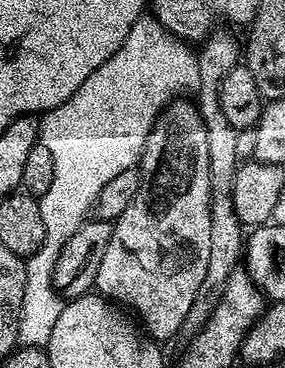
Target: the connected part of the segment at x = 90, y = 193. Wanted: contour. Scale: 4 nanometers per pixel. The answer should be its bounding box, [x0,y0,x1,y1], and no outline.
[18,17,201,348]

